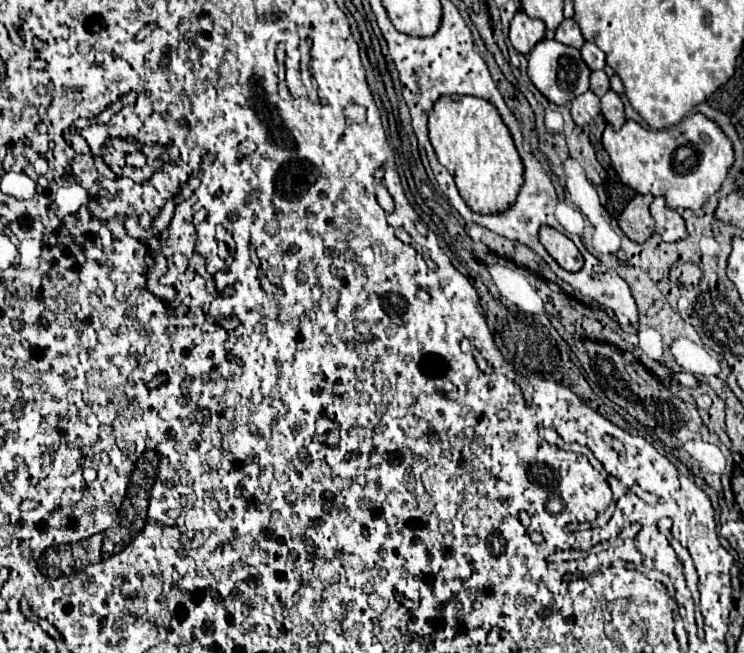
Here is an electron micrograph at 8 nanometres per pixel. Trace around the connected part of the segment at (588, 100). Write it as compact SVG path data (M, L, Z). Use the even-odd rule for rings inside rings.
M587 91L571 101L571 117L577 125L591 123L599 113L601 113L599 97L593 95L593 91Z

